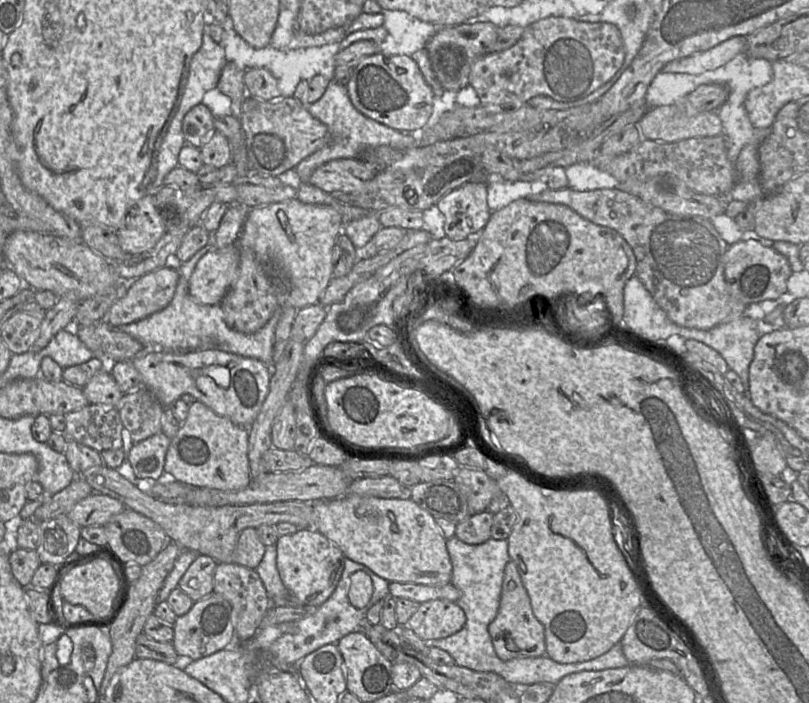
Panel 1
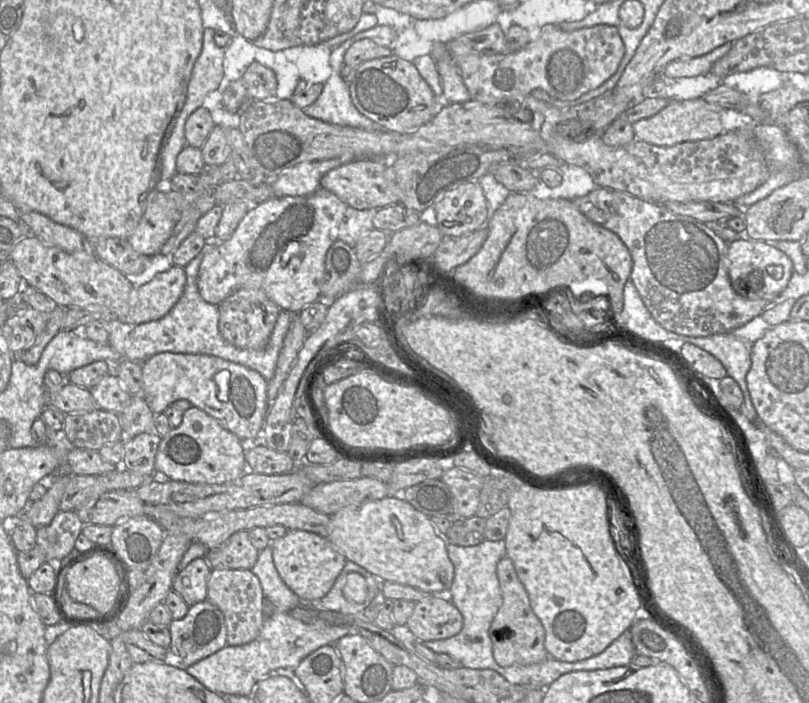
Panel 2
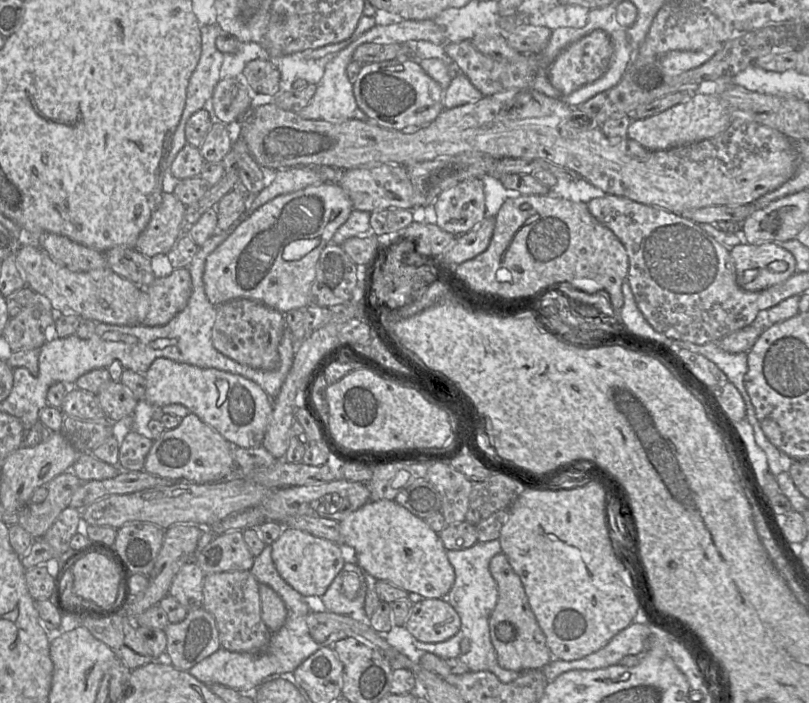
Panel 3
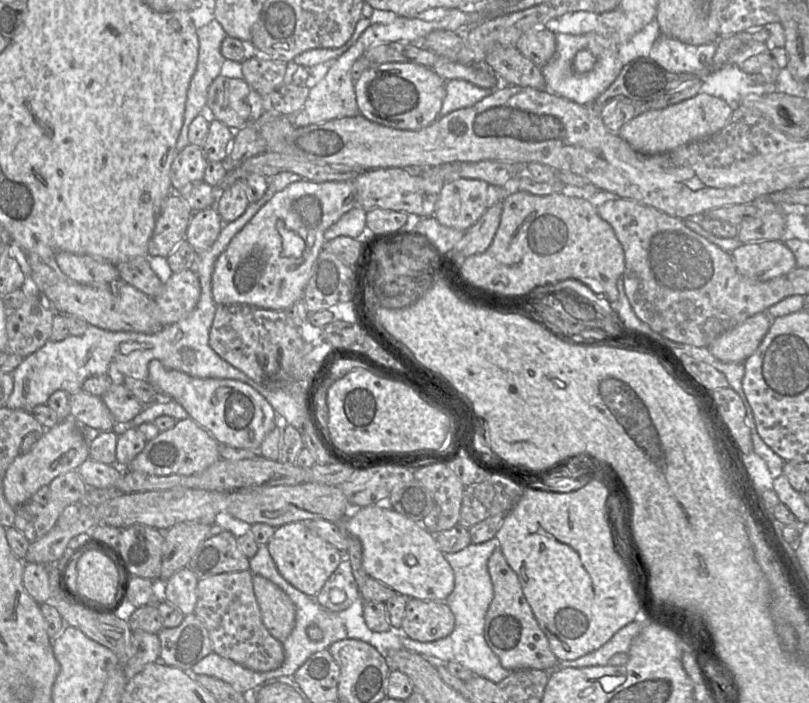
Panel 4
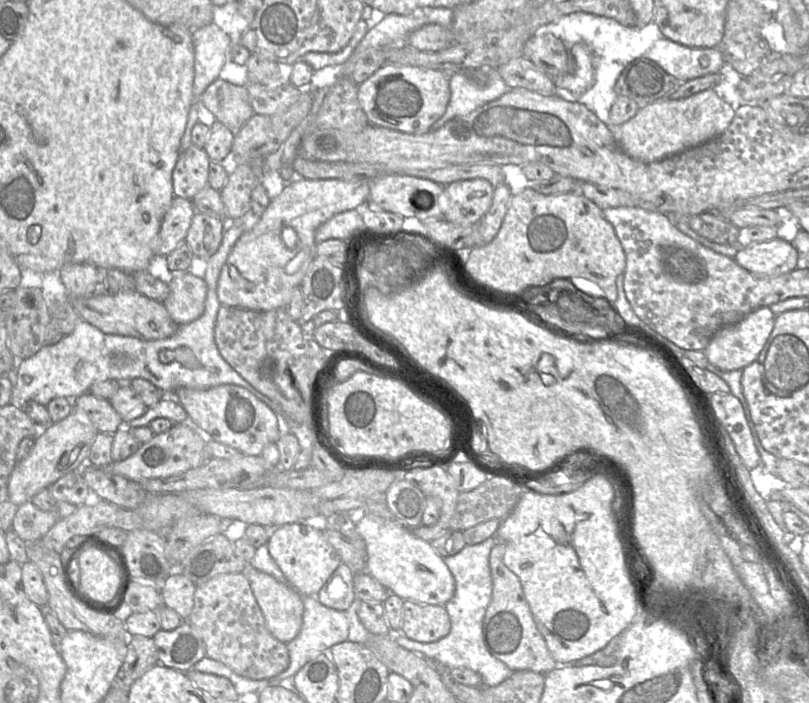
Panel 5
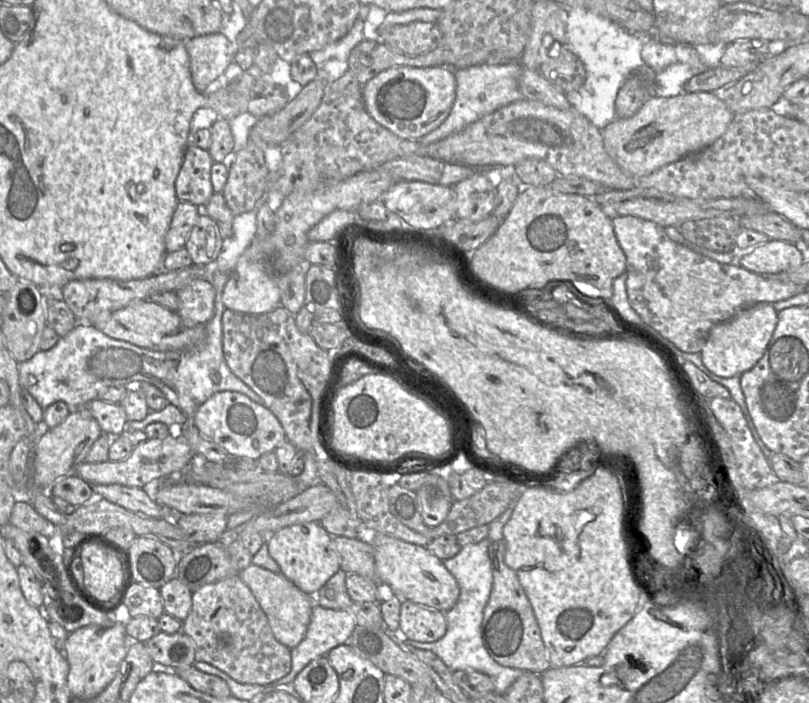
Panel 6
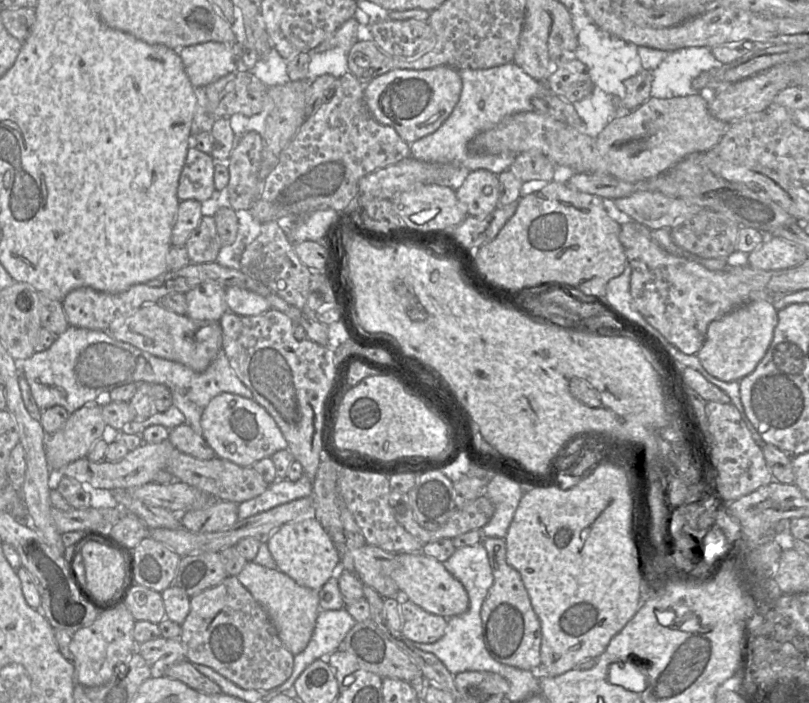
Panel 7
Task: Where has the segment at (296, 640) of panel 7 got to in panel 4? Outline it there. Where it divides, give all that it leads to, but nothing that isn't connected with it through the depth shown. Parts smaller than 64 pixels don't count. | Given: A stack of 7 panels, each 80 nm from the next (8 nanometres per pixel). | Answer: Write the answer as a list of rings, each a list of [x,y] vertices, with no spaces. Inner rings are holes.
[[[253,575],[253,589],[261,618],[269,633],[281,643],[295,625],[295,606],[289,596],[268,579]]]

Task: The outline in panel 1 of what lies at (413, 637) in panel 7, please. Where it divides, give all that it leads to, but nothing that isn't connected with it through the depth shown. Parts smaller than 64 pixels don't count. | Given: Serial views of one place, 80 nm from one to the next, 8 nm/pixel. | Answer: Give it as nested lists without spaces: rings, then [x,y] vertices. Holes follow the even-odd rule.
[[[435,599],[419,604],[406,626],[423,641],[428,641],[456,633],[465,622],[465,612],[456,602]]]

